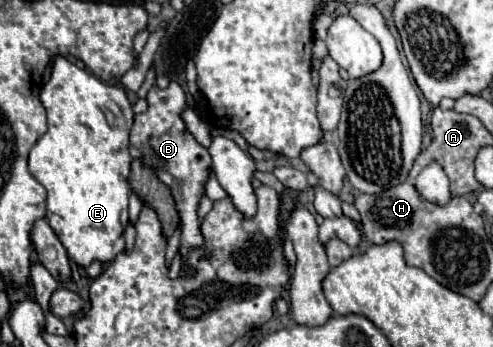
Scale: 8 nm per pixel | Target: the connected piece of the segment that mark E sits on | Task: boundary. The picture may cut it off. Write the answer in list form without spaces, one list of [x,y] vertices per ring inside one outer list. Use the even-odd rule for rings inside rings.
[[[63,56],[53,60],[49,82],[39,94],[41,104],[47,110],[47,132],[35,142],[29,154],[29,172],[47,190],[47,222],[67,248],[69,258],[79,266],[89,266],[93,260],[111,262],[117,250],[125,248],[123,230],[129,220],[127,196],[129,196],[129,130],[133,126],[133,108],[121,86],[109,86],[91,72],[77,68]]]

